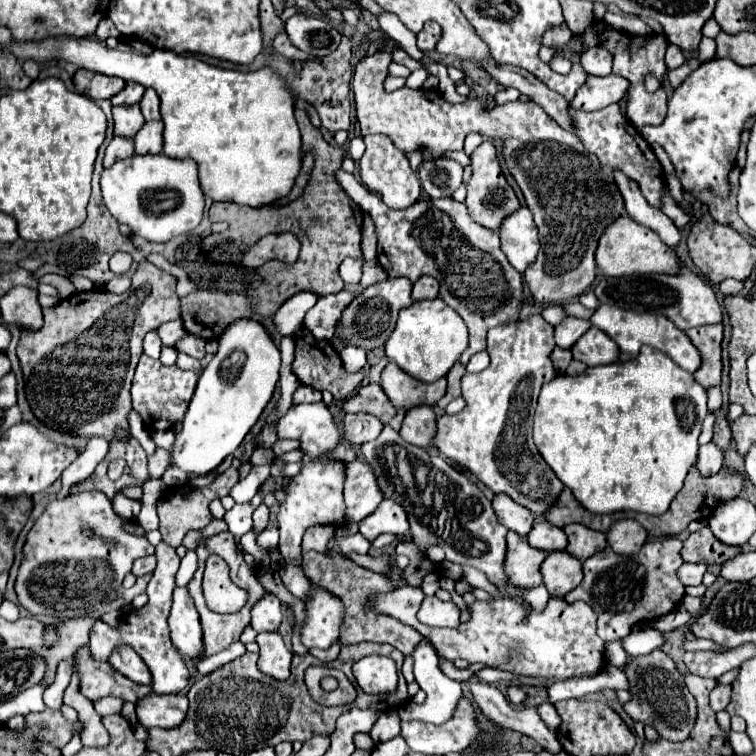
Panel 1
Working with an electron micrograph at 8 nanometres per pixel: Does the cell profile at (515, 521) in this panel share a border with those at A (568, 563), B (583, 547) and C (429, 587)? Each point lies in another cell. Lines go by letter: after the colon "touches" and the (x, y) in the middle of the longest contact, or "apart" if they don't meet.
A: apart
B: apart
C: apart

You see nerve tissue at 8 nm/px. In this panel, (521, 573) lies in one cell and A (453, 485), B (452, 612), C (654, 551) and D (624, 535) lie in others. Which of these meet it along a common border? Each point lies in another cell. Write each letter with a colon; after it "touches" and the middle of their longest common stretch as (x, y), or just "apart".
A: touches (505, 558)
B: apart
C: apart
D: apart

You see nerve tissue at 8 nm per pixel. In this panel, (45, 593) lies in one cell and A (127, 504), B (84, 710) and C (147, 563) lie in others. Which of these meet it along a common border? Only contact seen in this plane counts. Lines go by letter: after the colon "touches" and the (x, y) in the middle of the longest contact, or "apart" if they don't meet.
A: touches (116, 512)
B: apart
C: touches (139, 558)

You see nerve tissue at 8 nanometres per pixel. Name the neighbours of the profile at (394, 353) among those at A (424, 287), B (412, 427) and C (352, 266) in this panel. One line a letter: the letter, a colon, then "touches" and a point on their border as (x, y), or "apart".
A: touches (426, 298)
B: apart
C: apart

